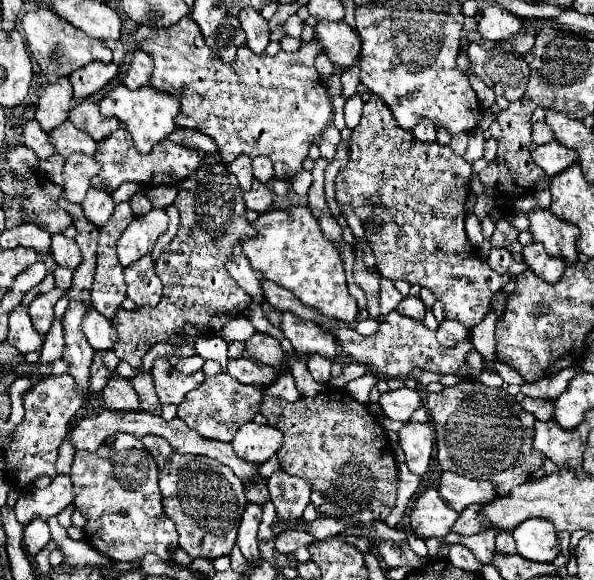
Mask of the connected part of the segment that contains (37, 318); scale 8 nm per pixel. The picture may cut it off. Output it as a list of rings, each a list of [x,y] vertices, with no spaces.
[[[54,287],[48,293],[40,293],[30,305],[28,305],[28,313],[32,319],[32,325],[36,327],[36,331],[44,337],[54,321],[54,303],[64,295],[62,289]]]

